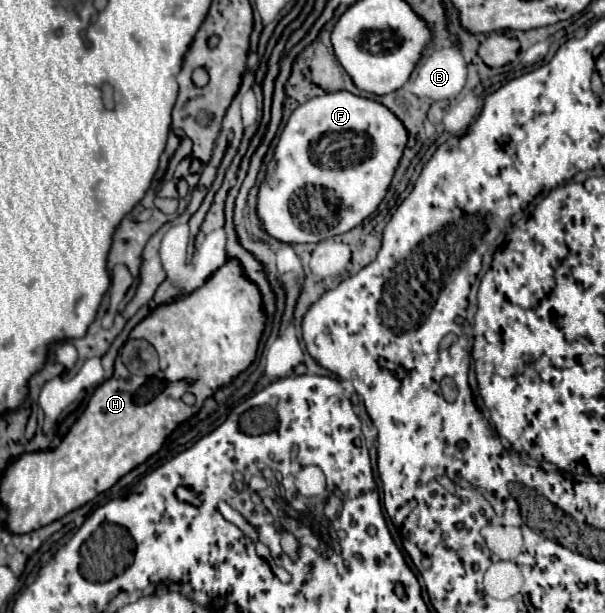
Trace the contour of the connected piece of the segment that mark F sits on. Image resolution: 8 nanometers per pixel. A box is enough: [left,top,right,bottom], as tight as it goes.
[256,92,406,244]

